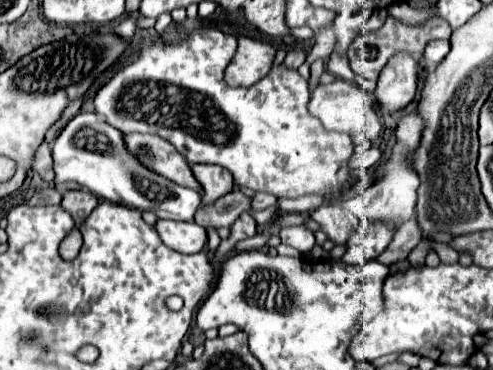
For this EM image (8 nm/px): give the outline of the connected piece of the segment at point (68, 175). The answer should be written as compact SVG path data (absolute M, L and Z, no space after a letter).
M78 113L54 141L52 157L56 165L54 183L76 181L90 189L96 197L108 199L112 203L138 211L152 211L160 219L176 221L194 221L194 213L200 207L198 191L170 183L168 179L146 169L136 157L128 153L122 133L102 121L96 113Z

